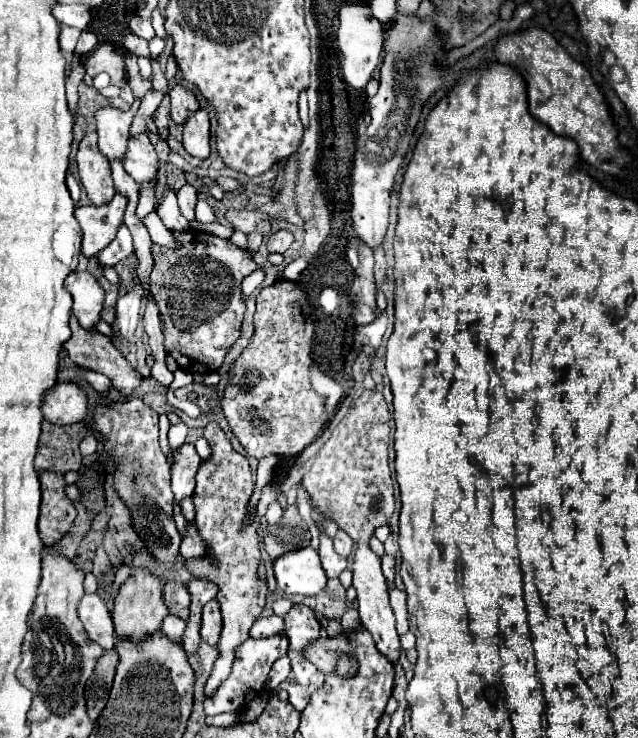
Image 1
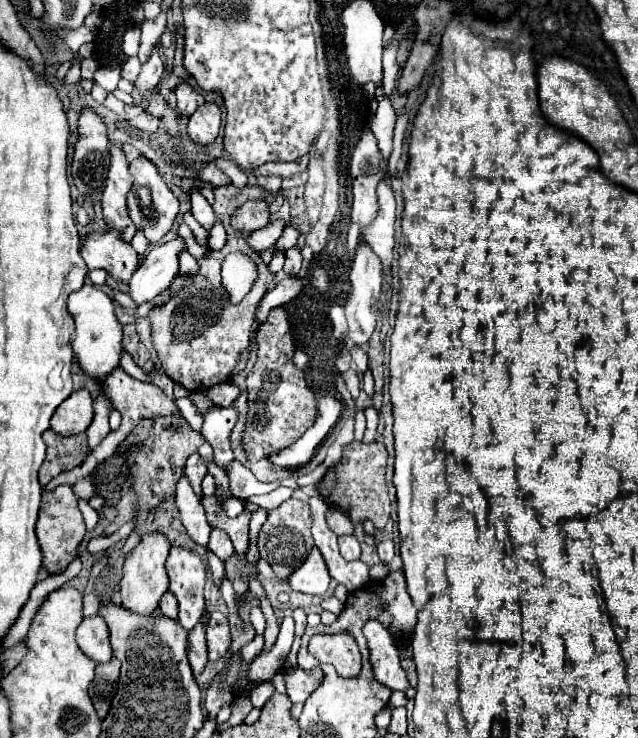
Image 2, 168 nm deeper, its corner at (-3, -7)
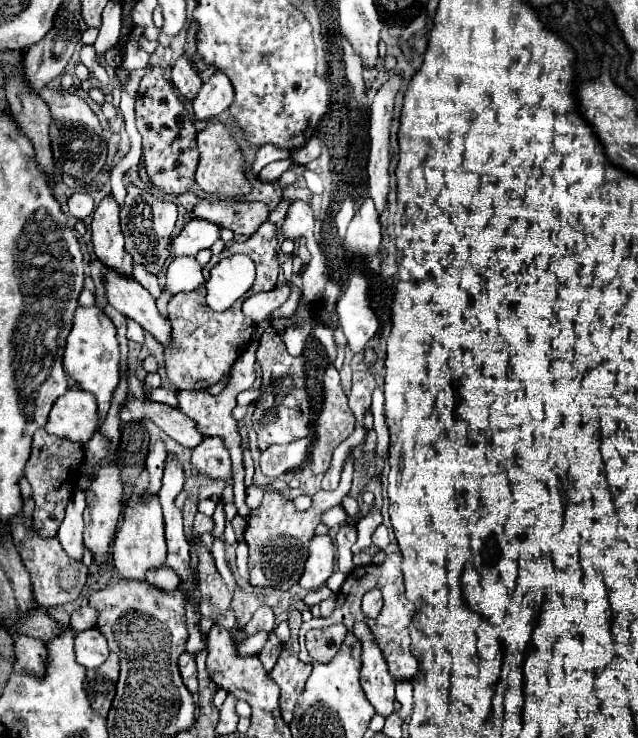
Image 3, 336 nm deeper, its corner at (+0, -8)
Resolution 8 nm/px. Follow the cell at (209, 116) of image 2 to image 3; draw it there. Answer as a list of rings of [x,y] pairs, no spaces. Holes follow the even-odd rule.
[[[216,71],[210,77],[210,81],[200,87],[196,99],[192,101],[194,115],[198,121],[210,121],[222,111],[226,111],[232,99],[234,99],[234,91],[232,91],[230,79],[220,71]]]

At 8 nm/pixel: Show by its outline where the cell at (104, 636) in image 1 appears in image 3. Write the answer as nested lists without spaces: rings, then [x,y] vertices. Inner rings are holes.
[[[98,627],[76,633],[76,661],[86,669],[98,669],[108,659],[108,645]]]

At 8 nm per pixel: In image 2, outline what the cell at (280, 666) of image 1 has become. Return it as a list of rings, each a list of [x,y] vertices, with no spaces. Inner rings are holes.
[[[263,682],[263,684],[257,684],[253,690],[251,690],[251,696],[249,696],[249,700],[251,700],[251,704],[253,704],[253,708],[261,708],[267,700],[269,700],[269,696],[273,694],[273,684],[271,682]]]

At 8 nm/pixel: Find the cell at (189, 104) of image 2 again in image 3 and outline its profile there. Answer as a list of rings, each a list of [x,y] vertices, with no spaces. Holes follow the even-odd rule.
[[[180,57],[176,61],[176,65],[172,67],[172,81],[174,81],[178,93],[186,101],[194,101],[194,97],[196,97],[200,85],[202,85],[196,69],[192,67],[192,63],[186,57]]]

